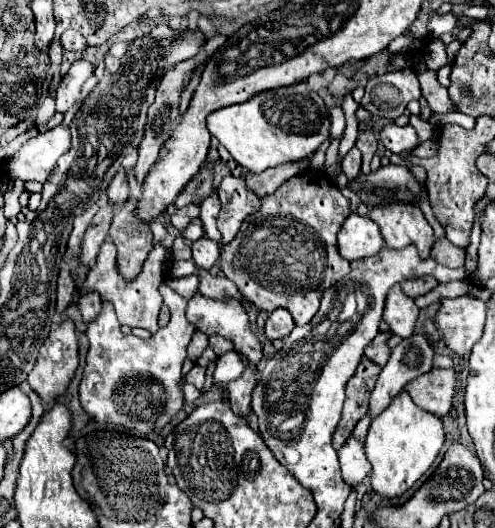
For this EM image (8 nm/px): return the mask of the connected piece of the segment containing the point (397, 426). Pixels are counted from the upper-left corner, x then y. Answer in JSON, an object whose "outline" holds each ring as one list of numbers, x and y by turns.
{"outline":[[401,391,391,401,391,405,377,419,373,419,365,439,365,457,373,467,373,491,385,499,401,497,431,467,443,441,445,431,441,419,419,409,415,403,411,403,411,397,405,391]]}

